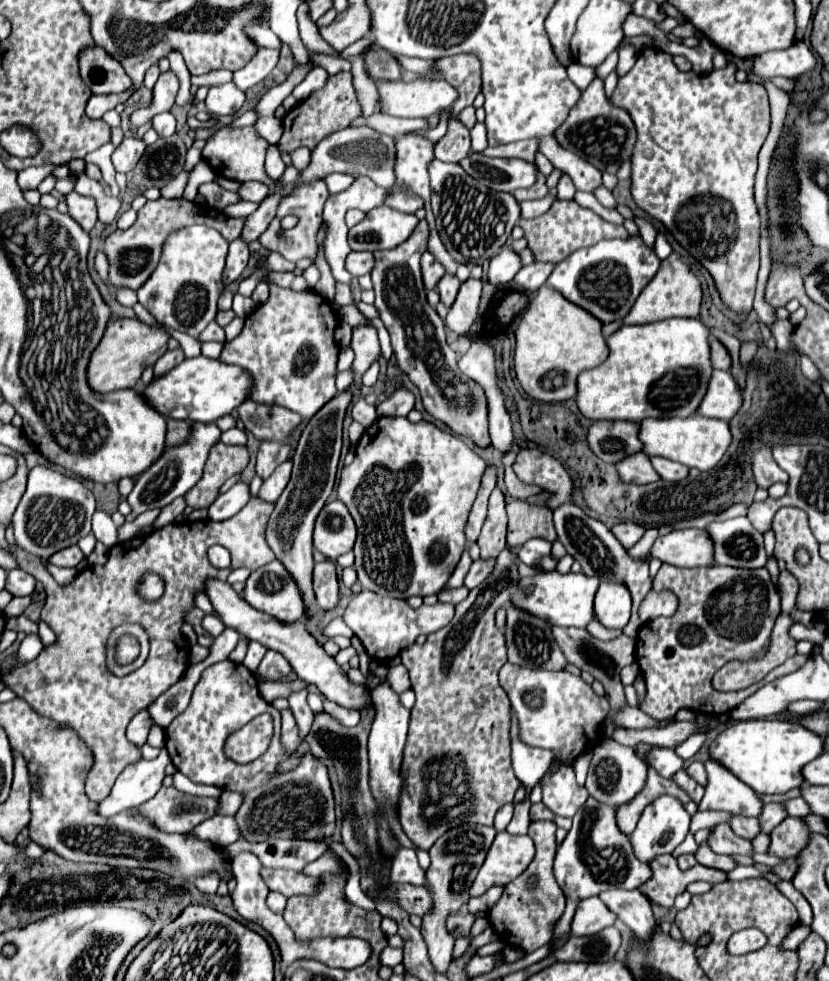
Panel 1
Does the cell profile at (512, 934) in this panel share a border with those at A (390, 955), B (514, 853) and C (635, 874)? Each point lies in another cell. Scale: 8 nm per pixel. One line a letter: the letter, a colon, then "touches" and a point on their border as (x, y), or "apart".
A: apart
B: touches (530, 861)
C: touches (562, 892)

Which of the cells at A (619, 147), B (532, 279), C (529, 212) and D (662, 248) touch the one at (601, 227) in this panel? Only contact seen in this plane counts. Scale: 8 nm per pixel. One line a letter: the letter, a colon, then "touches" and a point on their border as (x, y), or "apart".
A: apart
B: touches (545, 261)
C: touches (541, 214)
D: apart

